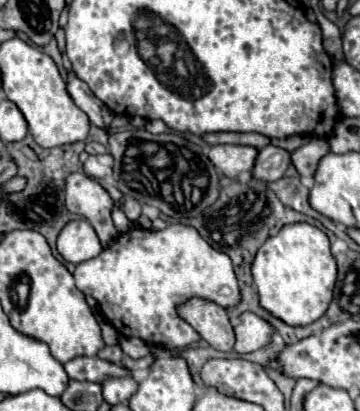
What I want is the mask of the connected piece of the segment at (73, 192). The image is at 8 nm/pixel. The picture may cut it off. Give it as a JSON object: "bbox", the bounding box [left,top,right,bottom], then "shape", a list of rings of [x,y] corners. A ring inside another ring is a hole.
{"bbox":[64,173,118,247],"shape":[[[72,173],[66,179],[64,193],[66,193],[68,211],[88,219],[102,247],[108,247],[118,237],[118,231],[112,223],[114,203],[108,191],[96,179],[84,173]]]}

